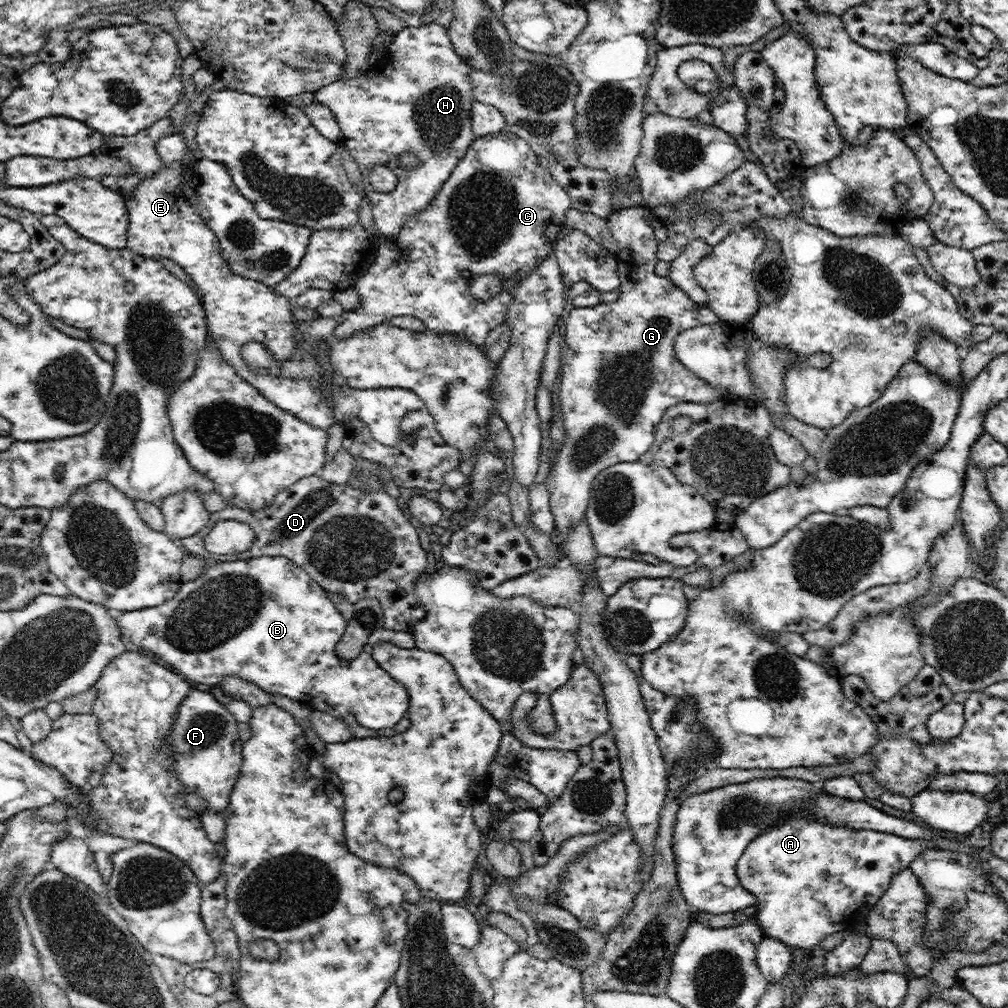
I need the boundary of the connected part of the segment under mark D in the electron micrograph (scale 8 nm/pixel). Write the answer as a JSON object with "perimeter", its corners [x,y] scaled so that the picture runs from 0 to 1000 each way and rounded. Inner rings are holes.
{"perimeter":[[[317,470],[303,472],[284,486],[276,488],[270,500],[260,506],[250,507],[225,500],[220,506],[209,509],[205,521],[194,530],[180,534],[180,540],[189,550],[204,554],[206,562],[213,561],[219,556],[228,558],[236,554],[246,556],[262,551],[283,552],[304,565],[308,573],[321,585],[341,589],[349,599],[358,593],[373,592],[382,609],[381,623],[385,625],[410,629],[411,619],[422,610],[422,604],[416,599],[412,590],[412,579],[422,571],[421,564],[425,561],[425,554],[415,536],[414,525],[407,519],[403,510],[399,509],[393,495],[385,491],[381,485],[365,487],[365,485],[349,483],[348,478],[343,481],[325,478]],[[220,516],[240,517],[242,520],[247,520],[252,527],[252,538],[239,548],[238,552],[236,549],[215,551],[203,545],[204,531]]]}

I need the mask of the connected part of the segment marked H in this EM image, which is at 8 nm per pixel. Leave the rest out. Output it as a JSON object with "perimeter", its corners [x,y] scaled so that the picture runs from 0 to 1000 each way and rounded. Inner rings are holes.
{"perimeter":[[[432,22],[416,27],[403,25],[390,35],[387,46],[379,50],[371,66],[361,73],[335,79],[312,92],[311,101],[328,109],[338,129],[337,141],[357,164],[359,185],[368,198],[371,224],[375,231],[383,235],[393,234],[397,225],[409,213],[425,205],[430,200],[431,193],[438,188],[438,182],[445,178],[446,172],[471,139],[467,128],[467,103],[471,100],[465,80],[467,69],[450,50],[443,28]],[[403,150],[411,150],[415,156],[415,165],[395,165],[394,157]],[[374,163],[383,165],[394,175],[395,181],[390,189],[369,188],[367,169]]]}

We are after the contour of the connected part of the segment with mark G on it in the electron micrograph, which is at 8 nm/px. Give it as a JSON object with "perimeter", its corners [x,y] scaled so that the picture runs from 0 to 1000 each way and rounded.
{"perimeter":[[[639,203],[629,204],[609,209],[602,216],[604,228],[614,244],[611,257],[614,260],[615,296],[591,307],[569,306],[562,318],[555,396],[563,433],[541,477],[546,483],[546,502],[552,522],[550,539],[554,555],[560,551],[561,528],[580,513],[587,478],[596,466],[608,460],[635,456],[635,452],[648,442],[651,422],[666,403],[682,399],[708,399],[721,393],[717,387],[706,385],[699,377],[680,365],[671,353],[670,336],[678,328],[694,321],[710,321],[714,316],[700,302],[686,298],[663,274],[657,275],[649,271],[649,264],[653,260],[653,237],[642,209]]]}

